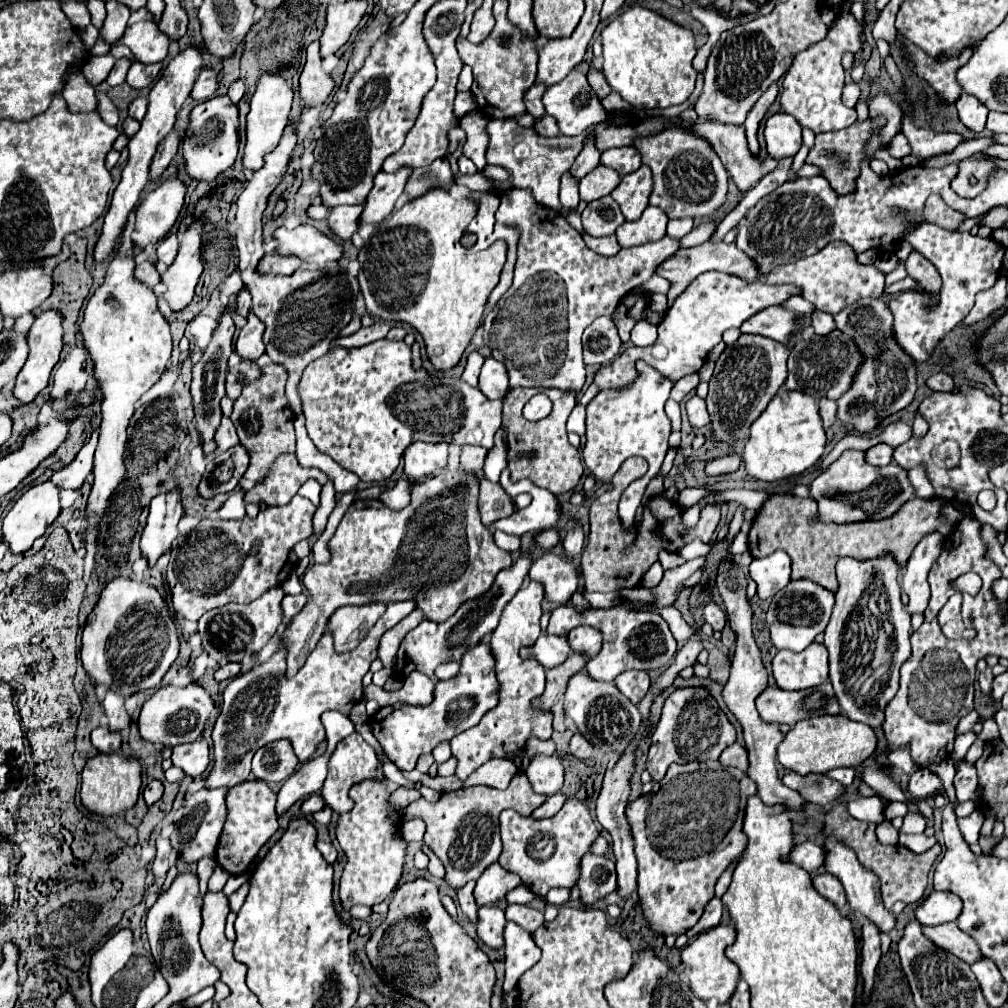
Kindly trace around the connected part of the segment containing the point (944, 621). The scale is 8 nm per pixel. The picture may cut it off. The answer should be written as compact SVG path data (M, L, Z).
M957 592L949 598L945 608L941 608L939 612L939 626L947 638L973 638L975 636L975 630L967 630L963 626L961 602L963 602L963 596L961 592Z

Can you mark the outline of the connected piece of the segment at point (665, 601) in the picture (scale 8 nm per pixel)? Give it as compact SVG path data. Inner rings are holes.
M695 558L695 560L689 560L685 562L683 566L675 568L675 570L667 570L663 580L659 582L659 586L651 588L657 596L657 602L655 606L671 606L677 598L677 588L683 580L687 580L695 570L699 570L703 566L703 558Z

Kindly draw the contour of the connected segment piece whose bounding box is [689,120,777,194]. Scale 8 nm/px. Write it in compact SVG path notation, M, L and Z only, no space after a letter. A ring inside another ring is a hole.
M693 122L689 124L689 130L695 134L695 136L701 136L705 140L709 140L709 144L715 148L717 156L721 158L723 166L727 168L727 172L733 176L737 188L741 194L749 192L765 174L773 172L777 168L777 160L775 158L757 158L753 156L753 152L749 152L749 146L747 146L747 140L745 140L745 134L743 134L743 126L721 126L717 122Z

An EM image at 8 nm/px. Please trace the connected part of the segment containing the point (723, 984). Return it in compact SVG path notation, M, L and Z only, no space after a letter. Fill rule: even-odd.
M717 926L717 928L711 928L709 932L703 932L695 940L691 940L691 944L687 948L683 948L681 958L687 964L685 974L689 976L689 986L691 986L693 994L699 996L701 1000L717 998L723 1004L723 1002L729 1002L729 998L733 996L741 974L739 974L737 964L733 964L725 956L725 948L729 944L733 944L735 938L737 938L737 932L733 926Z

